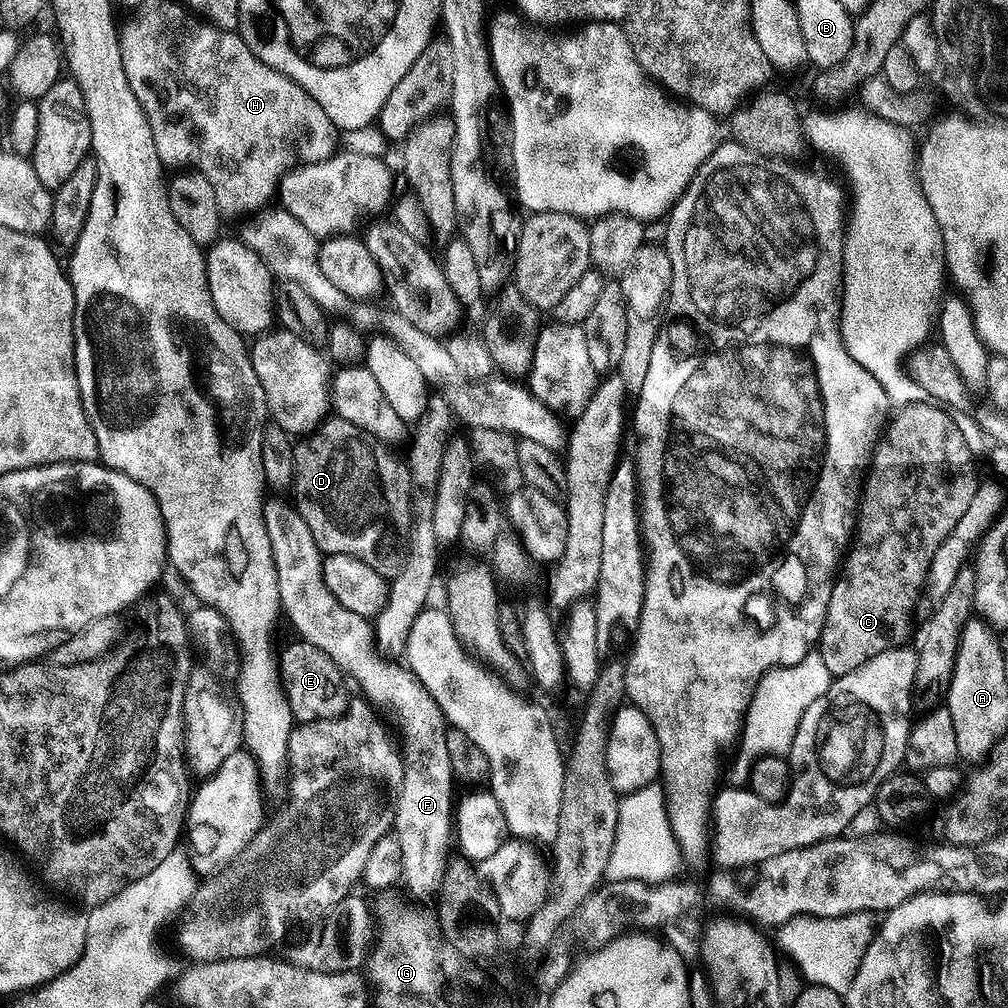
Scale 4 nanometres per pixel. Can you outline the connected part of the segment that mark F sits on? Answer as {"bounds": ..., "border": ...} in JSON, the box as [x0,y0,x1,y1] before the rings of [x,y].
{"bounds":[264,498,454,893],"border":[[[268,498],[264,501],[264,521],[278,574],[280,607],[286,620],[288,616],[296,627],[295,635],[330,654],[354,684],[356,679],[368,703],[379,709],[390,724],[392,719],[391,727],[400,731],[398,747],[404,757],[404,773],[393,827],[402,846],[402,880],[414,892],[435,893],[444,879],[454,832],[454,777],[450,750],[446,750],[449,725],[438,702],[411,668],[395,664],[395,659],[385,658],[378,651],[373,621],[346,609],[330,592],[324,580],[324,556],[299,510],[284,500]]]}

